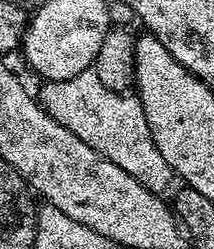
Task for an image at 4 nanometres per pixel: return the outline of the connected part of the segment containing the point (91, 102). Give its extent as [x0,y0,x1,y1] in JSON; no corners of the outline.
[39,68,175,194]

